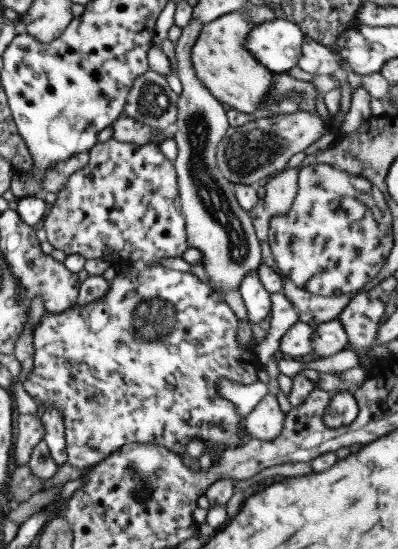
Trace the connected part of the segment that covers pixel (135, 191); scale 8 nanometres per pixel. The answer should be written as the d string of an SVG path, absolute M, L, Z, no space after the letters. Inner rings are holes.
M107 139L104 142L93 144L93 146L87 150L87 154L87 164L85 164L81 170L73 172L73 174L67 178L65 186L55 192L56 199L50 204L49 212L47 212L45 218L42 218L43 226L41 228L45 230L46 240L51 244L52 248L61 250L61 252L64 252L66 255L78 254L85 260L89 260L89 258L102 258L108 261L111 266L127 264L127 260L129 260L129 265L135 265L135 260L143 260L143 264L145 262L147 262L147 264L155 264L155 262L159 262L161 258L181 258L183 252L189 248L189 245L187 245L187 235L185 235L185 219L183 219L183 213L179 206L175 169L172 161L166 159L163 154L161 154L158 145L155 142L151 142L137 146L137 144Z

